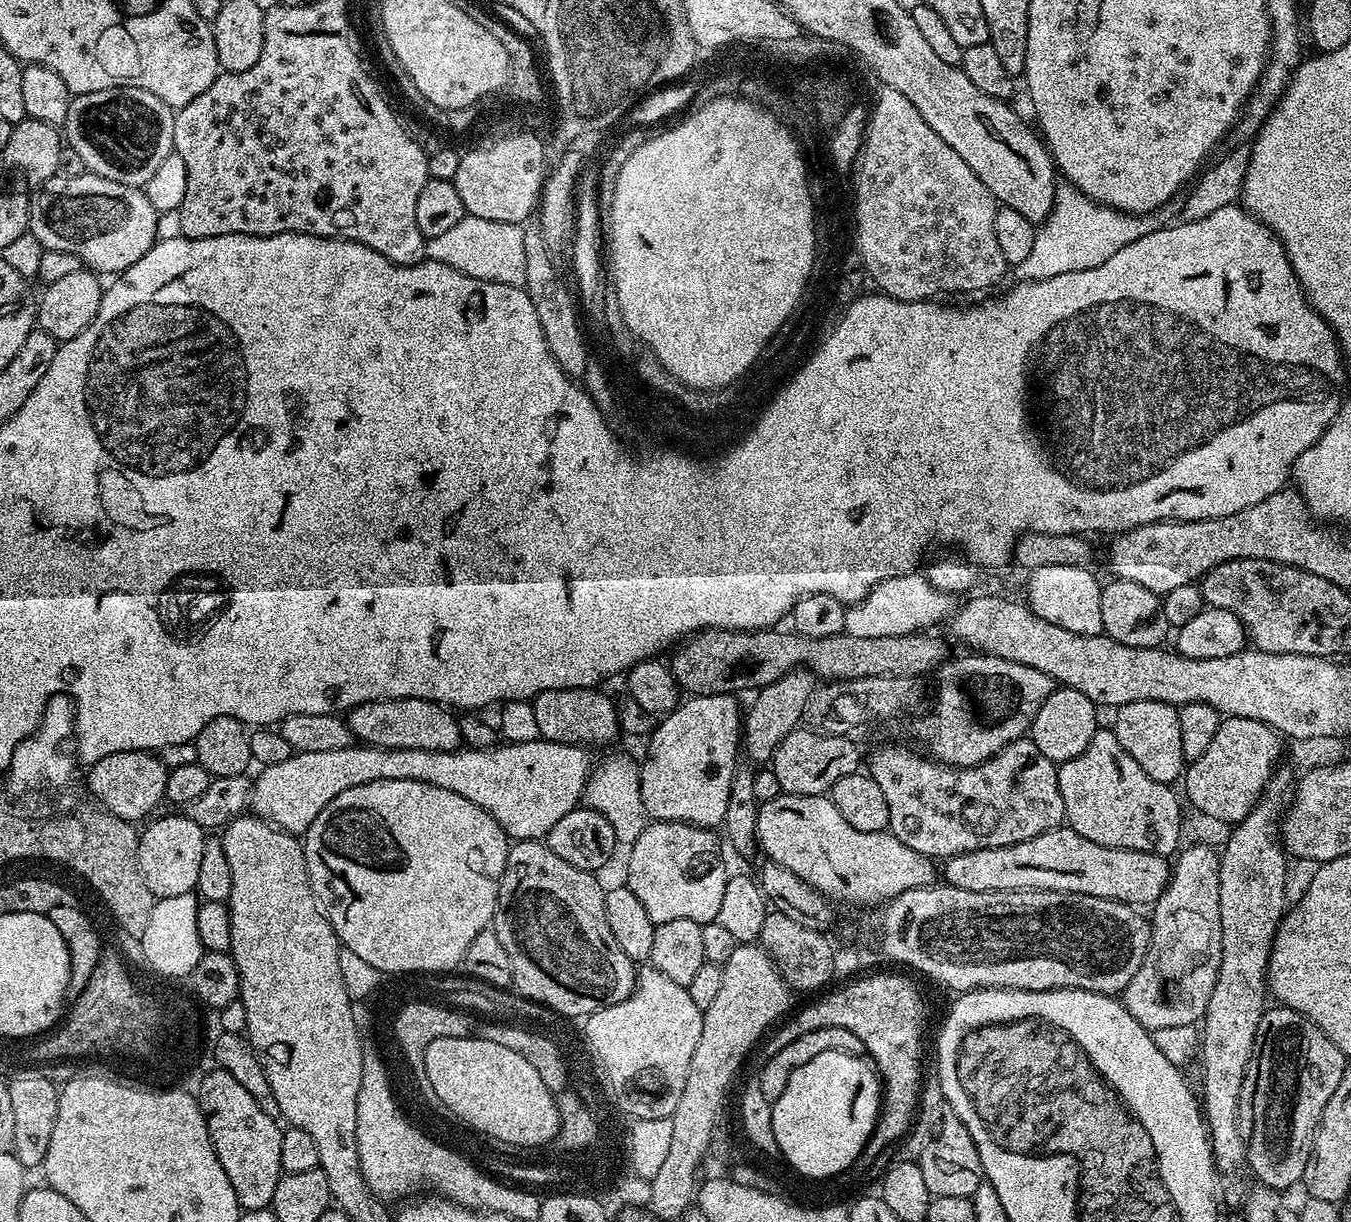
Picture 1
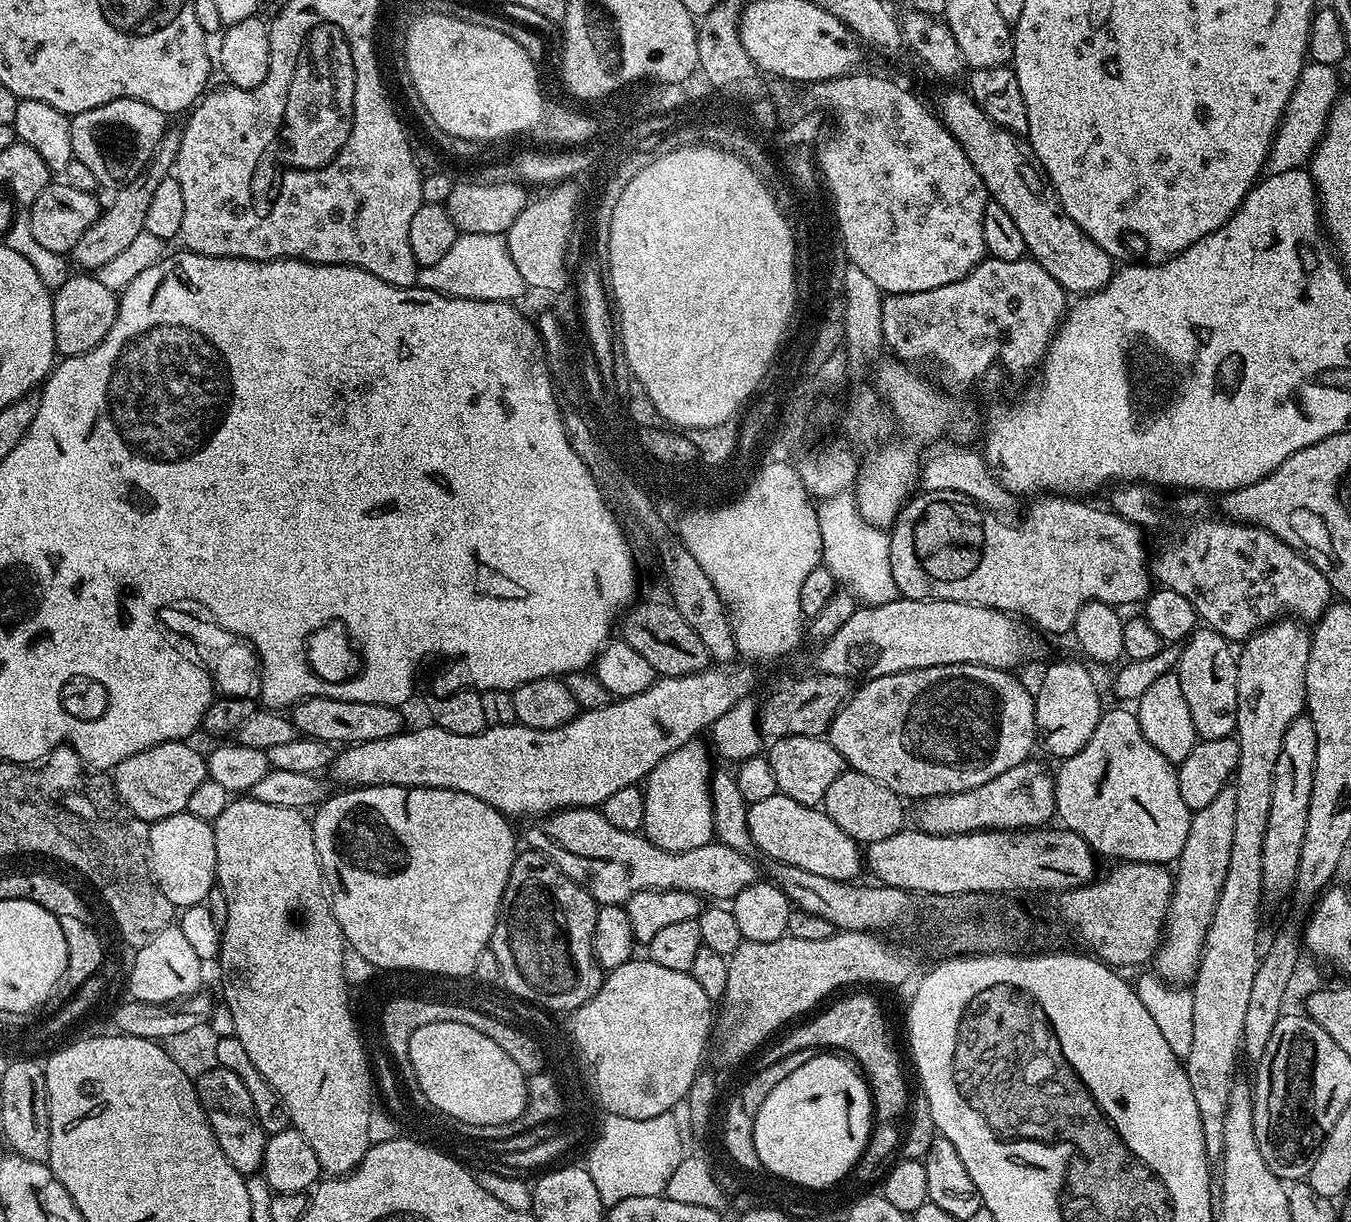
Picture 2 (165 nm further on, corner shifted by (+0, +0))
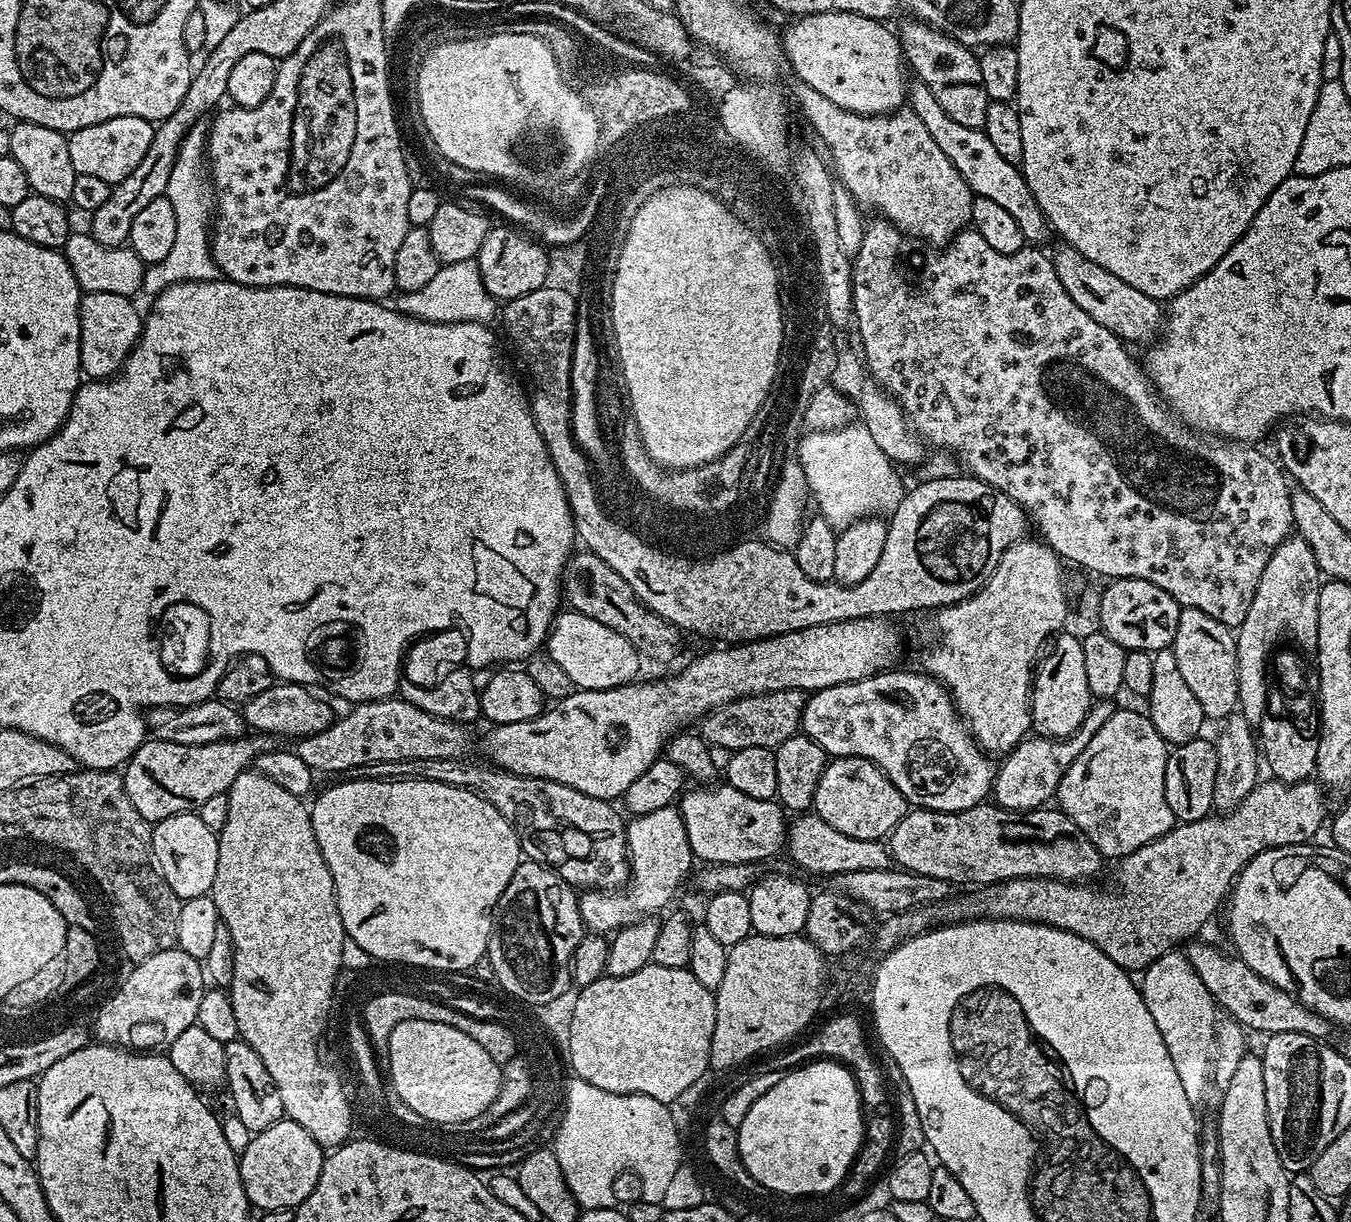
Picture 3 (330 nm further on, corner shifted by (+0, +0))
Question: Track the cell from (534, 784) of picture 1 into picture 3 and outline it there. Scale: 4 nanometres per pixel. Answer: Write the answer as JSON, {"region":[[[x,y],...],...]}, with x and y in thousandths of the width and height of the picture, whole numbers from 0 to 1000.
{"region":[[[645,504],[623,511],[606,511],[578,520],[568,520],[566,524],[554,524],[552,529],[533,529],[536,530],[520,534],[495,556],[483,556],[480,560],[469,558],[449,565],[426,565],[417,573],[411,574],[410,579],[400,583],[398,588],[362,595],[361,603],[358,606],[360,621],[366,628],[384,635],[416,640],[416,643],[431,646],[431,650],[437,650],[437,653],[458,655],[464,645],[474,634],[478,633],[485,622],[489,621],[494,606],[501,599],[520,589],[528,579],[533,579],[550,570],[573,565],[590,563],[600,568],[662,547],[669,534],[669,520],[665,512],[660,510],[663,509],[657,504]]]}

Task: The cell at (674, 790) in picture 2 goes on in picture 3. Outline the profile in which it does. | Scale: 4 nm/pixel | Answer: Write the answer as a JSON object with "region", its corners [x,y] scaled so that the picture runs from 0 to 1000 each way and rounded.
{"region":[[[498,660],[484,663],[484,666],[469,668],[464,672],[465,682],[465,709],[466,711],[466,723],[461,728],[435,728],[429,734],[429,750],[432,752],[432,759],[435,763],[445,764],[455,764],[463,756],[469,756],[477,750],[488,747],[488,743],[494,744],[500,726],[513,713],[514,701],[511,696],[511,686],[508,686],[508,676],[505,673],[503,660]]]}

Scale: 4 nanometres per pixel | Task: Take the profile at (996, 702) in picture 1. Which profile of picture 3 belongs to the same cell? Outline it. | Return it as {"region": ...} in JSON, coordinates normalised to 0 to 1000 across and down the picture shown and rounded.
{"region":[[[677,548],[678,550],[666,549],[649,550],[648,553],[642,553],[640,556],[626,558],[625,560],[614,561],[600,567],[595,574],[595,583],[592,588],[594,601],[599,602],[603,607],[605,607],[605,610],[608,610],[608,614],[612,615],[614,619],[634,619],[635,620],[641,620],[644,624],[647,624],[657,633],[659,640],[662,640],[662,643],[665,643],[665,646],[671,652],[673,659],[678,661],[688,661],[692,664],[711,664],[712,663],[718,663],[722,658],[729,657],[732,654],[737,641],[738,626],[736,624],[735,619],[729,615],[723,609],[722,604],[719,603],[719,597],[717,597],[713,586],[711,585],[711,582],[708,579],[708,575],[705,574],[705,570],[698,560],[695,560],[691,553],[686,552],[681,548]]]}

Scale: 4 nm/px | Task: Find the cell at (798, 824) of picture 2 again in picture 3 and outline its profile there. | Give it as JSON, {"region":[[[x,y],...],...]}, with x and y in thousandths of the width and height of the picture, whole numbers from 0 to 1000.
{"region":[[[537,640],[531,641],[529,643],[515,643],[515,645],[511,648],[511,646],[507,647],[504,651],[502,655],[502,660],[503,665],[505,666],[505,673],[508,676],[508,686],[511,686],[511,696],[512,696],[513,701],[516,705],[520,705],[521,707],[556,707],[559,708],[560,704],[568,704],[571,700],[578,700],[579,695],[582,691],[582,685],[583,682],[584,672],[580,671],[582,669],[581,662],[578,661],[574,655],[565,655],[564,653],[555,653],[552,650],[549,650],[549,646],[543,646],[543,643],[540,643]]]}

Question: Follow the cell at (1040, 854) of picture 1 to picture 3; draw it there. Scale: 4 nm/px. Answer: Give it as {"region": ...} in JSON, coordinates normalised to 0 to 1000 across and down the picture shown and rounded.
{"region":[[[603,666],[590,667],[584,673],[582,700],[583,697],[584,702],[595,713],[613,718],[632,712],[653,712],[659,707],[659,698],[652,688],[628,686],[626,682],[620,682],[617,676],[611,676],[611,673],[608,673],[608,669]]]}

